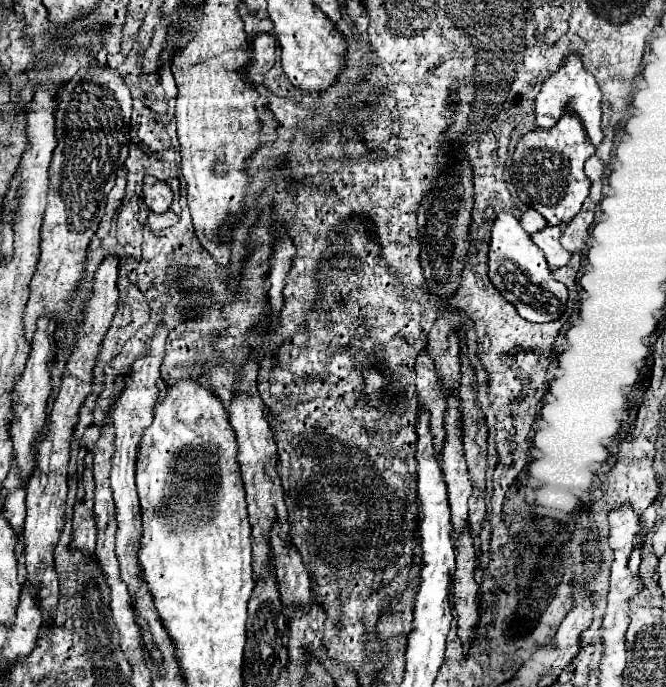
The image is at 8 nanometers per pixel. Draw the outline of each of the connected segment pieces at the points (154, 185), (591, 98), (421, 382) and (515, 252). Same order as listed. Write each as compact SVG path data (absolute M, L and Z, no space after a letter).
M147 175L143 183L143 201L153 213L165 213L171 207L173 193L165 181Z
M565 53L561 67L543 81L541 85L541 93L537 95L535 101L535 121L539 127L549 129L557 123L559 115L565 111L565 107L571 107L583 121L583 127L587 129L591 141L595 147L599 147L601 139L603 139L603 131L601 131L601 91L597 87L595 77L583 67L581 61L581 53Z
M423 351L417 357L417 395L419 395L419 409L429 409L429 429L433 433L433 445L437 449L437 457L443 453L445 443L445 409L447 399L441 391L441 385L437 381L437 371L429 355Z
M499 213L491 227L489 281L509 303L515 305L517 313L531 323L555 321L567 307L567 287L551 277L541 249L533 245L529 233L523 231L517 217L511 213Z

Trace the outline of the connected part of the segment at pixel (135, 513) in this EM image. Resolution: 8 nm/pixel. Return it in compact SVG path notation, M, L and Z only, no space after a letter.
M163 323L157 325L155 335L145 343L145 353L131 365L131 373L125 381L125 389L121 397L115 401L111 415L113 415L113 427L115 427L115 439L113 439L113 469L111 469L111 489L117 505L117 559L121 565L121 577L129 587L129 593L137 589L137 569L139 569L139 539L141 539L141 513L139 513L139 497L135 487L135 457L137 457L137 443L141 439L141 433L149 421L153 421L153 405L157 401L157 381L161 377L159 367L165 355L165 339L167 329Z

